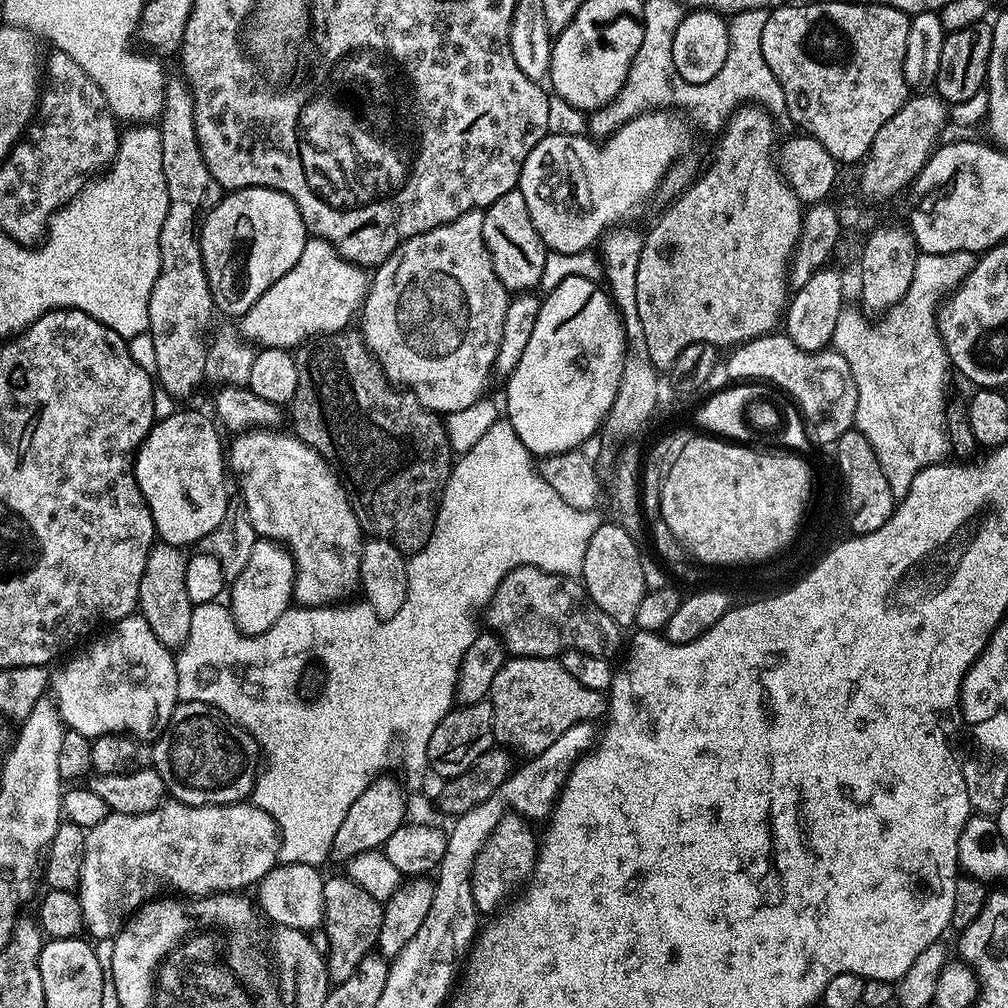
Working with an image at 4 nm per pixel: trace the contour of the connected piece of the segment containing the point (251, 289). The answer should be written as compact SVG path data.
M242 188L229 191L227 195L208 211L208 217L200 225L202 262L206 270L206 278L210 286L210 294L212 295L215 311L217 313L225 312L228 316L236 316L235 318L243 318L246 310L250 310L250 306L254 306L254 302L258 302L258 298L262 298L262 294L266 294L266 290L270 290L270 286L274 286L274 282L278 282L278 278L282 278L282 274L290 271L298 262L298 258L302 258L302 250L309 238L308 227L302 222L302 214L298 214L298 206L294 206L294 202L286 194L282 194L278 190L270 190L269 188Z

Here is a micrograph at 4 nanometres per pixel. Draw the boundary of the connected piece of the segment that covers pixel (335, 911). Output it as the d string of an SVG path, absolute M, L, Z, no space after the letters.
M347 875L328 876L322 890L324 899L324 922L322 933L328 939L326 947L326 963L328 979L333 985L346 982L350 974L362 962L362 958L369 955L376 948L376 939L382 930L384 905L366 894L362 886L356 885Z

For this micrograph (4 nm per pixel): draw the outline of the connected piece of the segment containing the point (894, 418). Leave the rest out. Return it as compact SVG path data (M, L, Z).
M970 252L917 255L910 290L906 290L900 301L883 313L884 320L871 324L862 313L855 312L852 306L848 306L840 313L838 326L834 326L831 347L840 352L842 358L846 358L858 390L855 431L862 433L874 446L876 457L882 466L882 474L886 482L890 482L890 494L898 502L906 498L910 482L914 482L920 471L929 468L931 464L941 463L950 452L946 407L950 396L950 365L948 351L945 350L944 339L940 335L938 309L945 303L946 298L959 288L976 262L977 257Z

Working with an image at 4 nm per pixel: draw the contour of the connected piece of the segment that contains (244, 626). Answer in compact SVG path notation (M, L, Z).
M256 539L254 550L246 561L246 568L230 584L230 611L237 632L246 636L257 636L270 630L270 626L274 626L274 622L278 622L278 618L293 603L295 583L296 564L291 560L287 547L275 540Z

